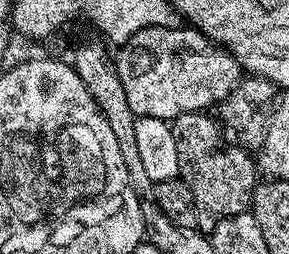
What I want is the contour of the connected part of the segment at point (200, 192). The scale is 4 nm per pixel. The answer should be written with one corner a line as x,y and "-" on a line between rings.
210,113
183,114
174,119
170,127
173,140
177,140
179,177
189,184
200,215
204,219
218,220
244,213
250,207
257,185
256,159
242,146
228,140
222,125

